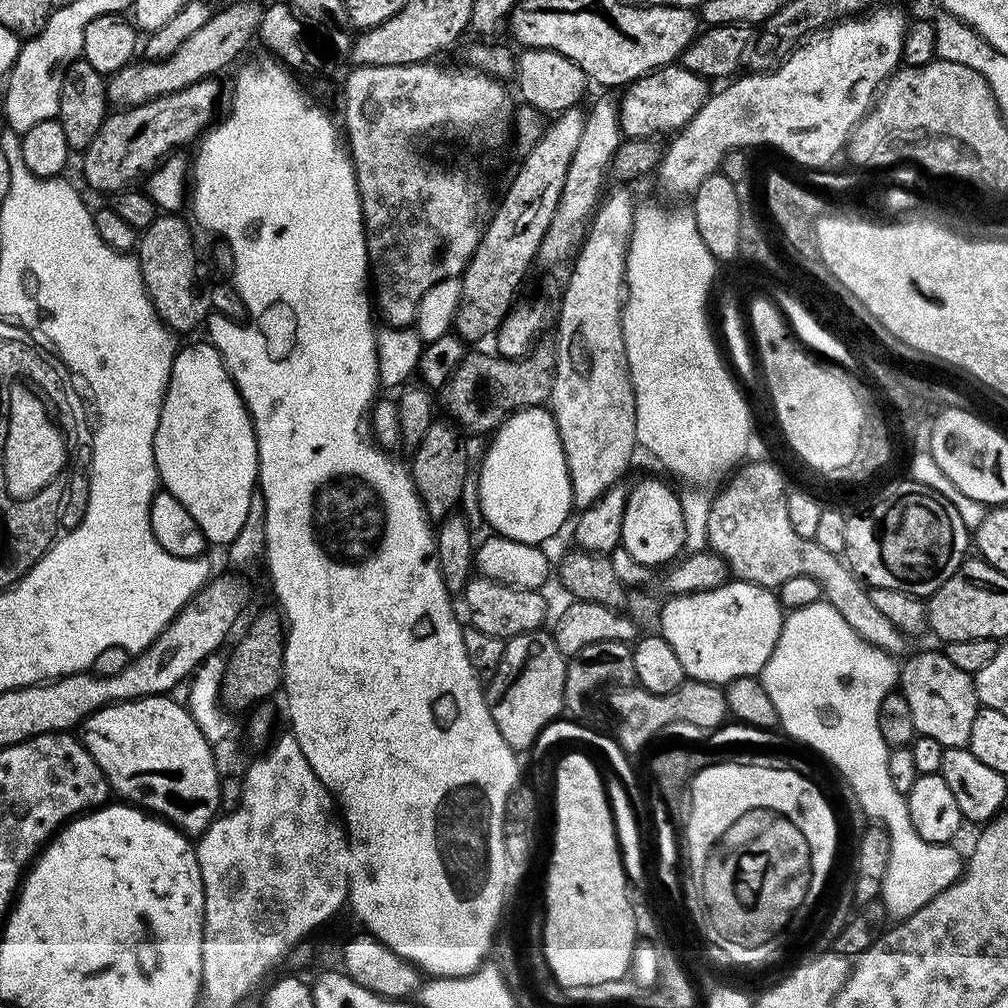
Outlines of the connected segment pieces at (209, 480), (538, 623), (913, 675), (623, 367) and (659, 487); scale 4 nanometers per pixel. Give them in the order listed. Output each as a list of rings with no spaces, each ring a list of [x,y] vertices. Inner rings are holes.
[[[203,343],[188,344],[185,348],[183,345],[171,365],[170,382],[162,402],[158,430],[154,434],[154,458],[163,491],[170,493],[181,509],[194,518],[209,545],[227,546],[242,529],[246,514],[249,513],[251,492],[258,488],[258,446],[252,416],[236,389],[223,356],[212,343]]]
[[[483,574],[477,576],[469,579],[462,591],[464,604],[468,607],[467,623],[471,627],[505,642],[511,636],[534,632],[545,627],[544,619],[548,616],[548,604],[544,601],[543,591],[518,588],[515,584],[505,584]]]
[[[943,651],[920,652],[913,660],[902,664],[902,671],[898,676],[898,688],[906,698],[906,706],[910,706],[910,714],[914,718],[914,726],[919,735],[934,738],[943,748],[962,748],[967,745],[970,726],[974,722],[974,714],[978,707],[973,673],[958,670],[958,666],[954,666],[954,662],[950,662],[950,658],[946,658]]]
[[[616,186],[610,196],[599,205],[587,232],[585,244],[576,254],[564,294],[559,301],[556,315],[556,370],[548,401],[555,418],[559,440],[566,455],[567,472],[571,478],[573,507],[584,511],[607,489],[619,483],[630,468],[637,445],[637,400],[634,398],[632,376],[626,358],[624,331],[621,326],[623,301],[626,290],[625,264],[628,257],[629,240],[632,237],[636,201],[626,186]]]
[[[648,480],[629,491],[628,507],[624,510],[620,538],[622,546],[638,563],[645,566],[664,563],[667,565],[685,551],[680,499],[679,495],[675,495],[666,485],[659,484],[656,480]]]

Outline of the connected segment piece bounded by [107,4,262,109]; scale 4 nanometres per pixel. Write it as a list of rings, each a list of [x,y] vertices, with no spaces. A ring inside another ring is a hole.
[[[232,4],[229,8],[215,11],[202,26],[202,30],[190,34],[174,54],[164,60],[148,60],[127,64],[122,70],[112,73],[107,77],[108,103],[117,109],[133,108],[139,104],[150,102],[159,96],[182,90],[186,86],[215,77],[251,40],[257,35],[260,27],[261,5]]]

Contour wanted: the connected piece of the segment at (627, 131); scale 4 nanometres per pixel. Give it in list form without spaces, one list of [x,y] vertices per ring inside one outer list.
[[[679,63],[658,68],[638,79],[619,99],[620,128],[627,139],[653,139],[664,132],[681,131],[705,104],[710,95],[709,83],[702,76],[686,70]]]

